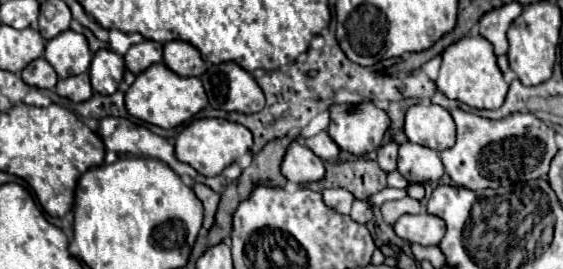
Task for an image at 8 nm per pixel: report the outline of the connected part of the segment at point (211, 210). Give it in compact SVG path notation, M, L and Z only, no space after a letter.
M194 184L194 194L204 204L204 226L202 228L208 232L214 224L214 214L216 214L216 208L218 208L220 194L216 194L212 188L208 188L204 184Z

